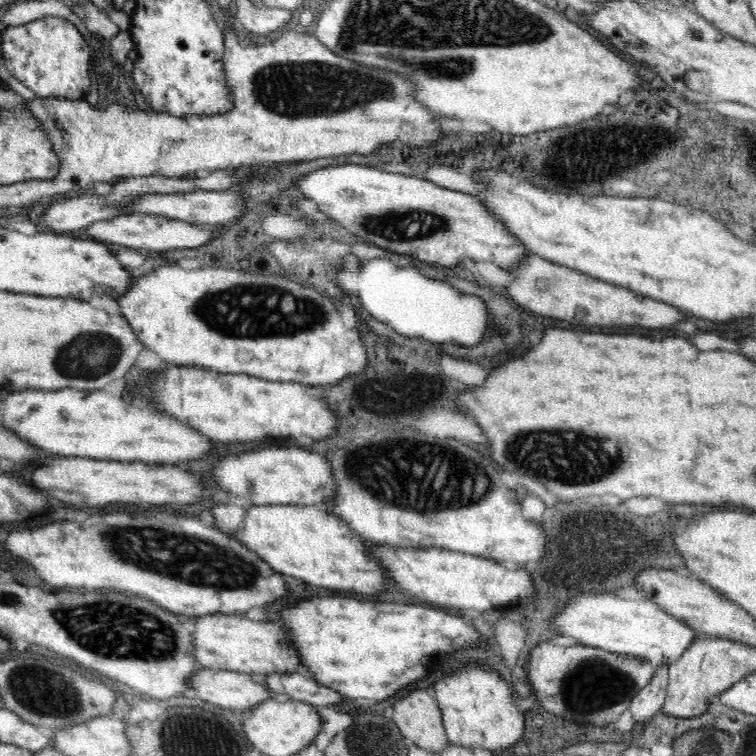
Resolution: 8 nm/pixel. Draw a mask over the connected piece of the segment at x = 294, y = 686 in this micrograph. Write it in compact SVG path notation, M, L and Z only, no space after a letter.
M303 671L275 672L259 678L271 692L288 694L288 698L310 705L332 707L344 698L339 692L309 678Z

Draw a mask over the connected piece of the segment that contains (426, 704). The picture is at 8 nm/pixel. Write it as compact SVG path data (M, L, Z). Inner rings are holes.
M416 689L396 700L392 722L396 723L400 734L410 739L416 746L430 753L438 753L445 749L449 741L443 725L443 716L433 693L426 689Z

